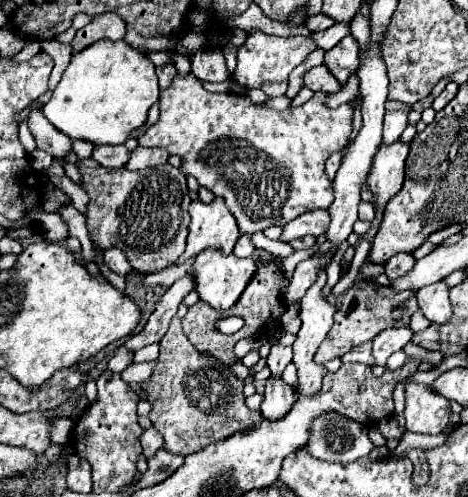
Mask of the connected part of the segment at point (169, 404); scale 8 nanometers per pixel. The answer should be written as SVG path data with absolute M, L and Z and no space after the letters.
M172 318L168 332L160 340L160 356L154 374L142 382L142 388L148 392L148 402L152 404L150 420L164 436L164 450L188 456L204 450L208 444L216 444L260 424L262 414L246 406L242 386L244 382L228 368L218 366L214 360L200 358L198 350L184 336L180 320Z

